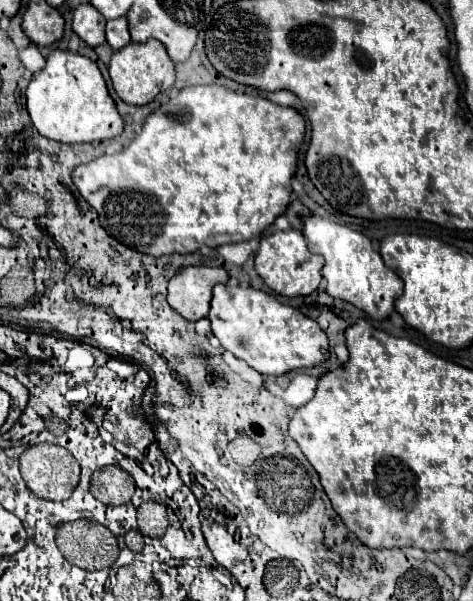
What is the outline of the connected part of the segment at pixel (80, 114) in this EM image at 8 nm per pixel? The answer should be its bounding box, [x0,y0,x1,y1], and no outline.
[26,50,124,144]

